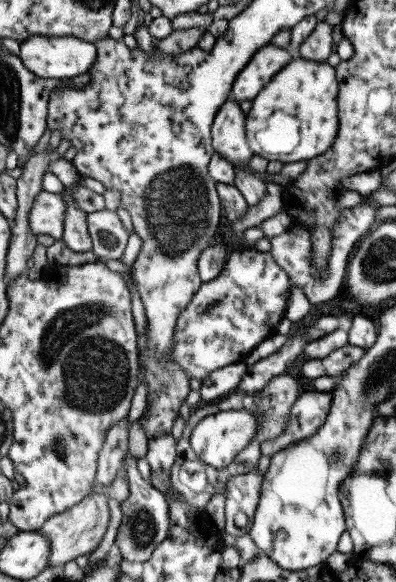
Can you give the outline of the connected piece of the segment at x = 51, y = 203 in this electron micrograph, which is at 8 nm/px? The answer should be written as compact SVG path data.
M41 190L35 197L28 211L28 224L32 234L48 234L54 240L61 238L65 204L61 193Z

